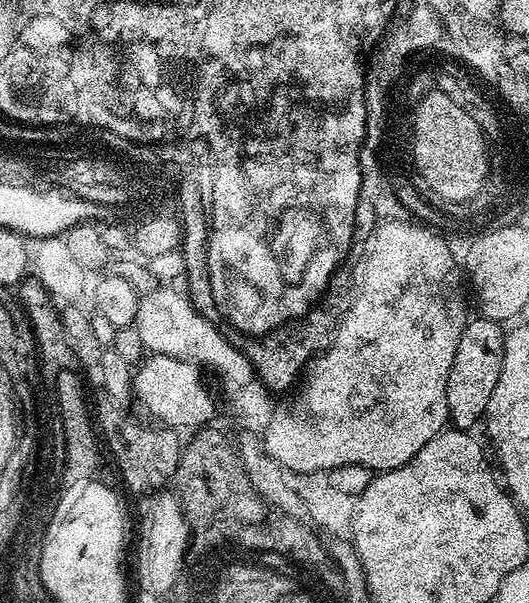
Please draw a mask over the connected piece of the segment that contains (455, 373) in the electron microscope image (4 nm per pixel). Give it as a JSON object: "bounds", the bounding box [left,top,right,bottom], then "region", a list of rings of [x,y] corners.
{"bounds":[448,317,505,431],"region":[[[483,317],[471,318],[467,322],[460,345],[456,345],[452,373],[448,373],[449,422],[457,430],[470,431],[483,422],[488,401],[492,401],[492,389],[496,389],[496,381],[500,381],[505,344],[503,328],[497,322]]]}

